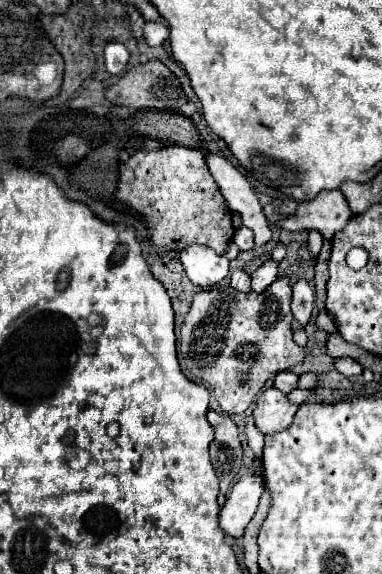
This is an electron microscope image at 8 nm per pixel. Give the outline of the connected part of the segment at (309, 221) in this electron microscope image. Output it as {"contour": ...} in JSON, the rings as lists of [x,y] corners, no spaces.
{"contour":[[[341,190],[321,192],[317,198],[301,202],[293,218],[285,218],[281,222],[283,230],[301,232],[301,230],[317,230],[325,240],[331,240],[335,232],[339,232],[349,218],[353,216],[349,204]]]}

